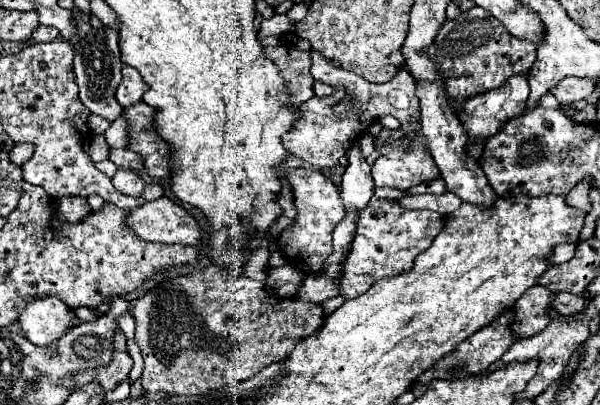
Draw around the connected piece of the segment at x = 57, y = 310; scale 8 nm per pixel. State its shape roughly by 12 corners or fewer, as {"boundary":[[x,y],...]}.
{"boundary":[[59,298],[29,300],[17,322],[45,346],[77,324]]}

